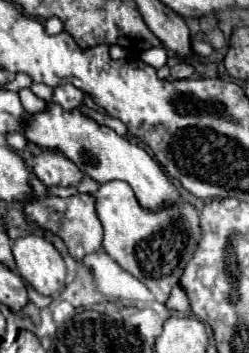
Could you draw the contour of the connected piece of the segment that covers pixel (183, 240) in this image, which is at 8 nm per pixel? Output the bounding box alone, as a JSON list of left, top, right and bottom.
[97,181,203,303]

